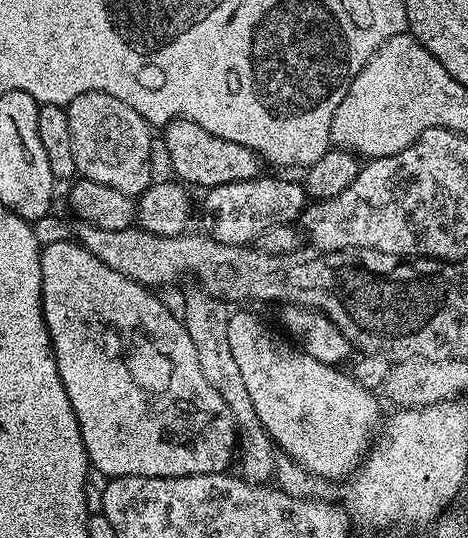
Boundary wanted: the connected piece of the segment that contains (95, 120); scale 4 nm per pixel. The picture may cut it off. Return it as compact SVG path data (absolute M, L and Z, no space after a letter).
M103 91L80 93L66 107L68 113L68 129L72 129L72 154L76 157L76 169L83 179L100 181L100 185L112 185L112 189L120 189L120 193L137 197L150 188L150 131L151 124L146 122L136 109L124 105L116 97Z

